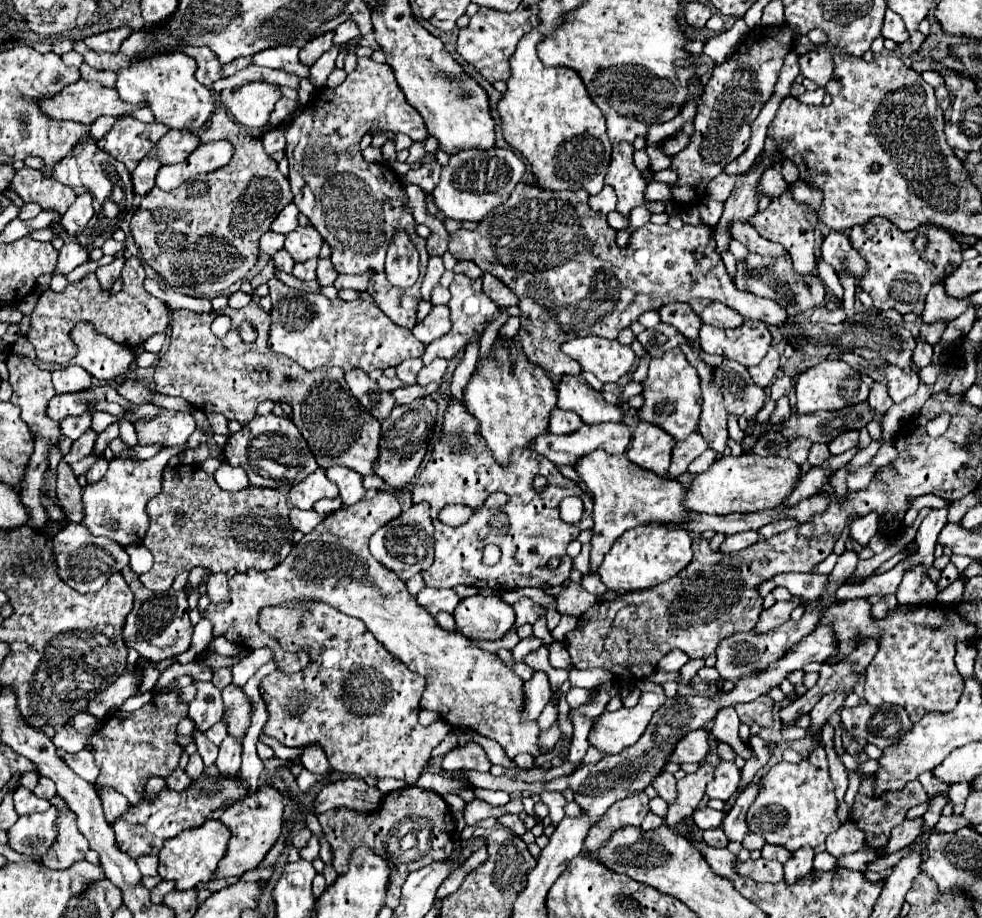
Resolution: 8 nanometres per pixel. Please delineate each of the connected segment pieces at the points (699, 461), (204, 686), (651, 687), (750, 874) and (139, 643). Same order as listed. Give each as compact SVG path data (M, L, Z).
M707 448L699 458L695 458L693 462L691 462L691 466L689 466L689 472L691 474L699 474L699 472L705 472L713 462L717 460L717 456L715 456L715 450L711 450L711 448Z
M193 682L197 688L195 698L189 702L189 718L195 724L195 730L206 732L223 718L223 700L221 692L215 690L211 682Z
M641 680L641 682L639 682L639 688L641 688L641 698L639 698L639 702L637 702L635 708L629 708L629 710L627 710L627 708L621 708L621 710L617 710L617 712L603 712L601 716L597 716L597 718L593 720L591 732L589 732L589 736L587 736L589 746L593 746L593 748L597 748L599 752L603 752L603 754L609 756L609 754L619 754L619 752L623 752L627 746L633 746L633 744L639 740L639 736L641 736L643 730L647 728L647 724L649 724L653 712L667 700L667 698L663 696L661 684L653 684L653 682L649 682L649 680Z
M765 858L747 860L747 862L737 860L735 872L739 876L751 878L755 882L771 882L771 884L783 882L783 864L775 862L775 860L765 860Z
M129 566L127 570L121 570L121 574L125 576L135 596L133 610L127 616L127 622L123 626L123 640L127 648L135 648L141 654L141 658L155 662L155 664L161 660L173 658L175 654L185 652L191 646L191 636L193 636L193 624L189 622L189 614L187 614L189 610L187 594L177 592L173 588L167 590L165 594L153 594L139 582L139 576Z

